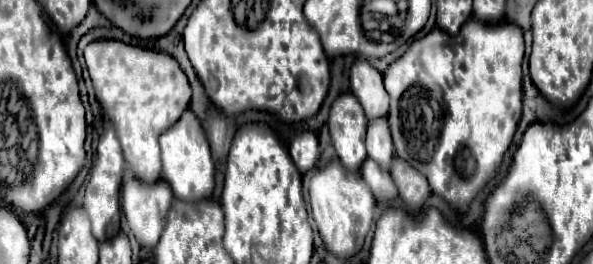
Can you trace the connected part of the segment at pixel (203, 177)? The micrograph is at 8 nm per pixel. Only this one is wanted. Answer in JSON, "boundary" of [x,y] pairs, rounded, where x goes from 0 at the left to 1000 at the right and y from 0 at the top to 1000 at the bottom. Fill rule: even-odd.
{"boundary":[[[315,413],[309,428],[309,443],[295,473],[288,473],[288,489],[272,504],[268,542],[272,542],[272,602],[275,602],[272,670],[288,701],[292,739],[309,761],[336,761],[336,754],[352,746],[363,708],[363,686],[359,686],[363,625],[356,602],[346,496],[342,496],[332,436],[322,413]]]}

